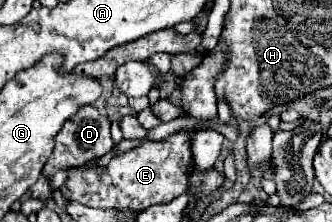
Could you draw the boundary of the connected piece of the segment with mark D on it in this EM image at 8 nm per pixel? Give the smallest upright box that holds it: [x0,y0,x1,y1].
[44,106,114,176]

